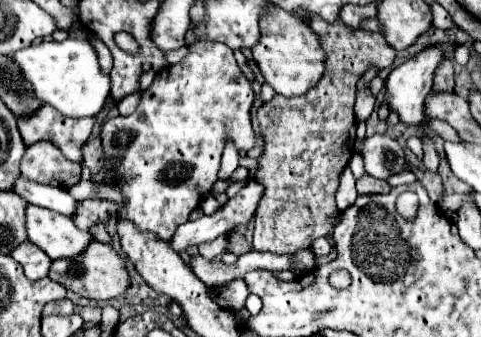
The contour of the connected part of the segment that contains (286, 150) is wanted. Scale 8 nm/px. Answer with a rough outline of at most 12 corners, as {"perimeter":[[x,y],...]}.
{"perimeter":[[300,17],[326,69],[258,109],[254,249],[324,237],[356,141],[354,91],[397,52]]}

